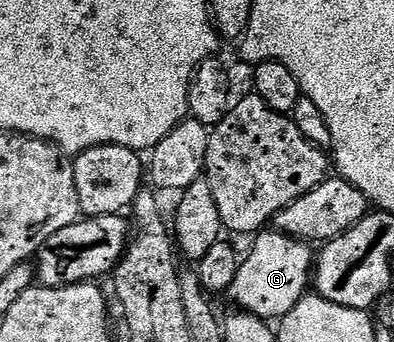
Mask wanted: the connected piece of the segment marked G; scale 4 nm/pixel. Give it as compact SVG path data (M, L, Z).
M261 232L252 239L253 251L241 263L235 276L235 284L227 292L238 311L253 314L266 320L284 319L295 304L311 290L311 279L315 274L315 250L310 243L292 238L280 232Z

